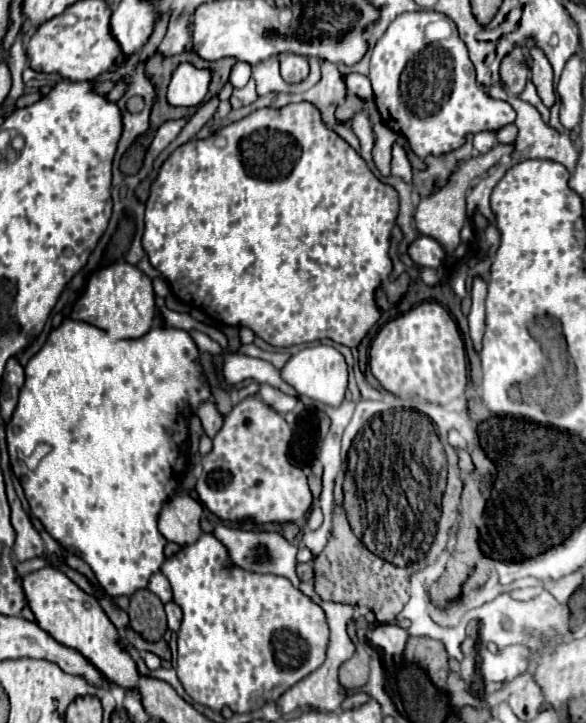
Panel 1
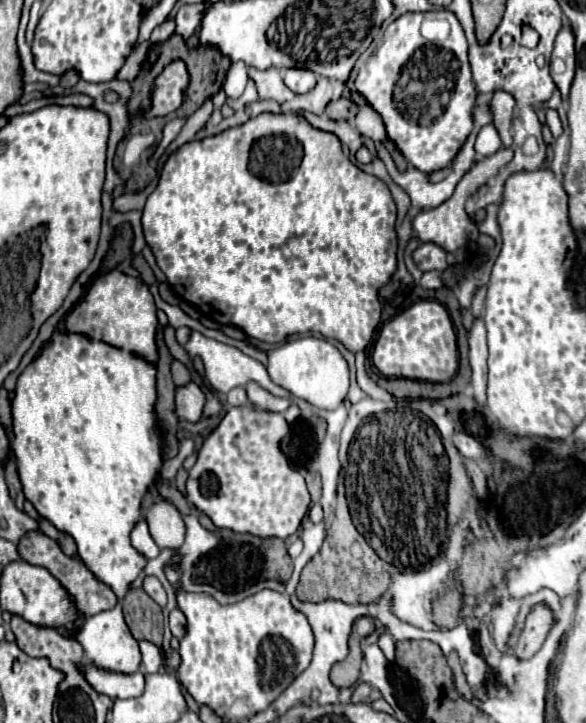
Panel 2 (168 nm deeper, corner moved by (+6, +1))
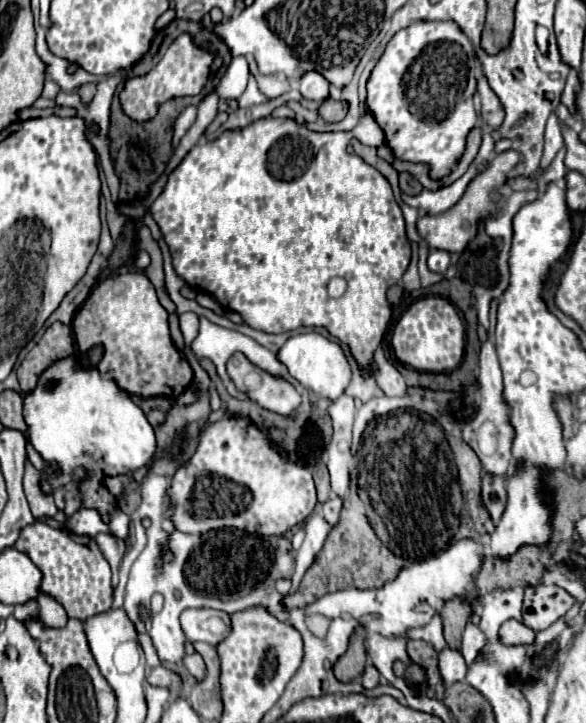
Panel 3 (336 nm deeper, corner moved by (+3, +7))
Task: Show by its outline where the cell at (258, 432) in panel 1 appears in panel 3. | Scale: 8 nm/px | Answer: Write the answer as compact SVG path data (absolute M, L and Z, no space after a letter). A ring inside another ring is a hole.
M237 416L221 418L203 432L199 448L187 462L187 468L179 468L171 478L171 498L175 500L175 528L189 534L203 534L213 528L239 528L259 536L285 534L289 528L301 524L317 504L310 468L285 460L271 448L265 432Z

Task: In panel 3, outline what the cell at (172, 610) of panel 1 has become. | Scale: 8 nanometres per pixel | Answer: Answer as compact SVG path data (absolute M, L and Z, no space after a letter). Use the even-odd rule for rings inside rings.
M195 608L181 612L181 628L191 642L207 642L217 646L231 630L231 620L227 612L213 608Z

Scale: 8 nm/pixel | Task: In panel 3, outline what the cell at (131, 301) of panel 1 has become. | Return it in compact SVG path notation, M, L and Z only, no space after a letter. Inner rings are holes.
M127 272L127 274L113 274L99 282L91 296L85 300L81 310L77 310L73 318L73 332L75 334L101 334L99 344L105 348L105 358L101 360L101 370L111 376L123 390L139 398L151 396L165 396L177 398L193 380L193 370L181 352L173 346L169 336L169 322L167 312L157 300L155 286L143 272Z

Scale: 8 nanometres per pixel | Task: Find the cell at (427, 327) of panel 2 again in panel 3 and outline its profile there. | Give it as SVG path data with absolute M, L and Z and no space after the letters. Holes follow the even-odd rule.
M441 296L417 300L399 318L391 332L391 350L395 358L419 372L447 372L459 366L465 348L465 328L455 306Z

